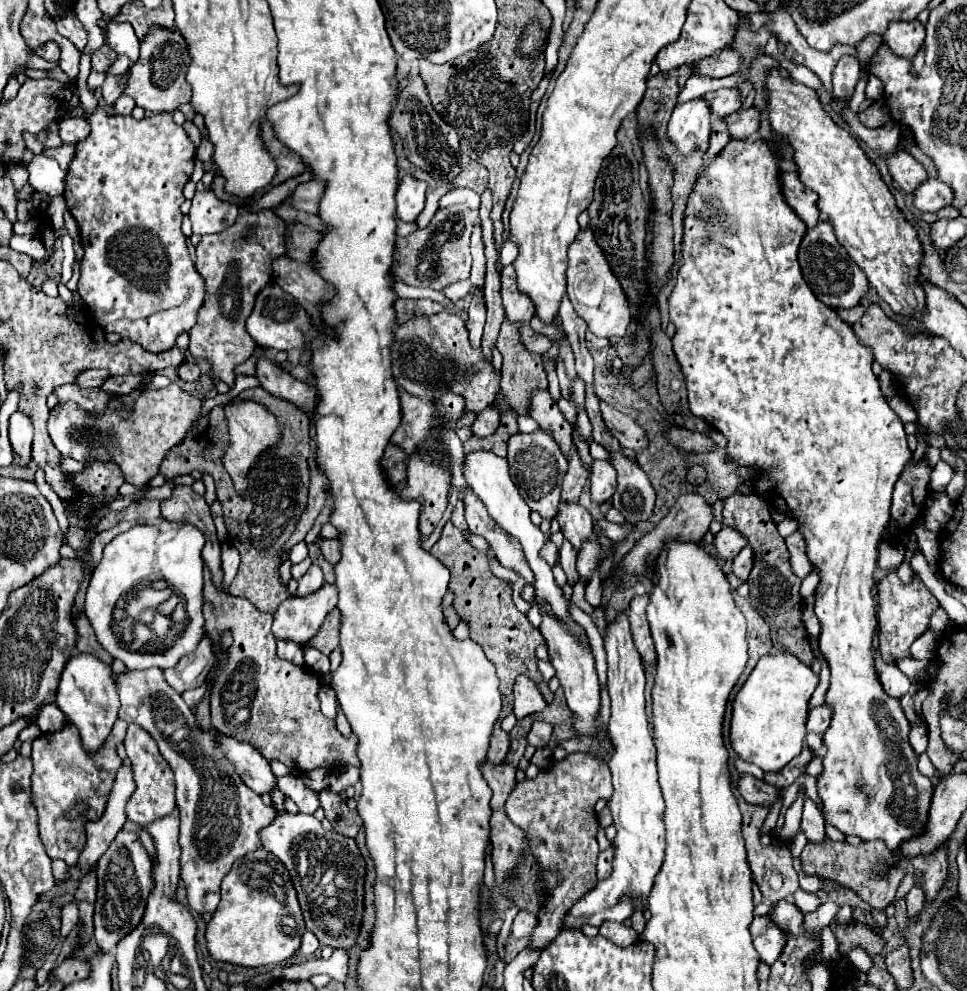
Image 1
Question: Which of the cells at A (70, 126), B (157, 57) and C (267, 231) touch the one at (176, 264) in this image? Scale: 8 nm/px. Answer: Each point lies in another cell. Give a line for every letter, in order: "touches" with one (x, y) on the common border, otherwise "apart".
A: touches (89, 132)
B: touches (160, 112)
C: touches (204, 295)

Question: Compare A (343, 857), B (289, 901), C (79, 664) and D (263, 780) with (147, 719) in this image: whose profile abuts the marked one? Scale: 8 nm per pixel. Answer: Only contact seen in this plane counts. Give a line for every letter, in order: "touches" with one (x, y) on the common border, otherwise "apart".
A: touches (264, 827)
B: touches (227, 874)
C: touches (118, 696)
D: touches (233, 766)

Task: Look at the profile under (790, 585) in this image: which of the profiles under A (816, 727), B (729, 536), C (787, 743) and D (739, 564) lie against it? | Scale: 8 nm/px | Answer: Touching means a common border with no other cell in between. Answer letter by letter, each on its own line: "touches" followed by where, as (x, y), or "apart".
A: apart
B: touches (737, 531)
C: touches (795, 656)
D: touches (752, 560)

